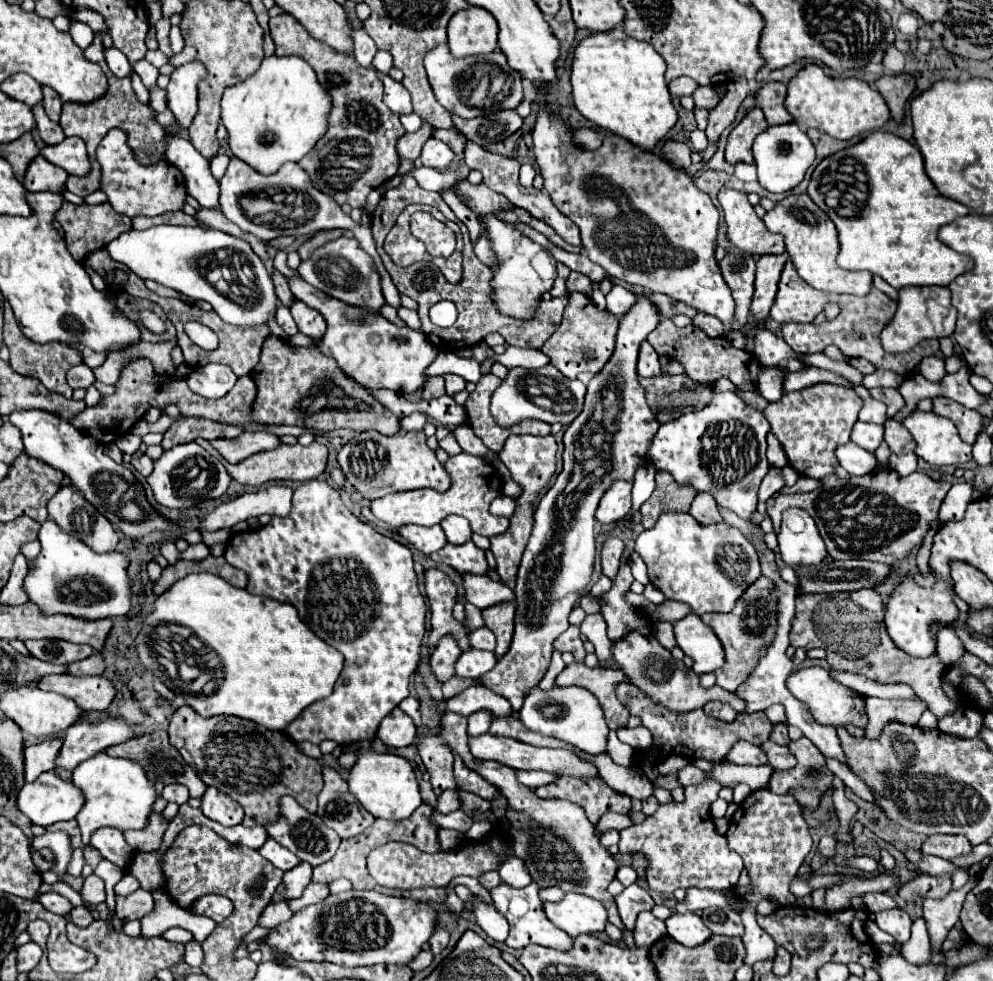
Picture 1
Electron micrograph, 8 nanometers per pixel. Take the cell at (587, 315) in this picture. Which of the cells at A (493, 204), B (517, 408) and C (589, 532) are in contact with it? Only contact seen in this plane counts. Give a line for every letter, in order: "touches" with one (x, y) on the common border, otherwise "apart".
A: apart
B: touches (559, 371)
C: touches (613, 349)

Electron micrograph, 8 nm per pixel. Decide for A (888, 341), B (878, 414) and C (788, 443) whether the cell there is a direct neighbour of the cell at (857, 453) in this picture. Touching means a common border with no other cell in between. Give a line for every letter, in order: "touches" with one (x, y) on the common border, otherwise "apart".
A: apart
B: apart
C: touches (835, 451)

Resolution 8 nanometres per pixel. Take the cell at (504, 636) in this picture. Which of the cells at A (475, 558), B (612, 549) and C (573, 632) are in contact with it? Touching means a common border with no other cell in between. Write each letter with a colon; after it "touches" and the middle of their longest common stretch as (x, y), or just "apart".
A: apart
B: apart
C: apart

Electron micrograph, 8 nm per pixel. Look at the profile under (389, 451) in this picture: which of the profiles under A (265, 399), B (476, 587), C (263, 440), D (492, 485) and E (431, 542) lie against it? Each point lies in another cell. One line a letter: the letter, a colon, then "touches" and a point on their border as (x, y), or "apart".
A: touches (379, 432)
B: apart
C: apart
D: touches (420, 488)
E: apart

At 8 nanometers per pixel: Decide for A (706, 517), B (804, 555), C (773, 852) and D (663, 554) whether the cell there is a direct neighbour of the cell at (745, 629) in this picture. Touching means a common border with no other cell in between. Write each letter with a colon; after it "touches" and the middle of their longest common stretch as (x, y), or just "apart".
A: apart
B: apart
C: apart
D: touches (734, 602)

